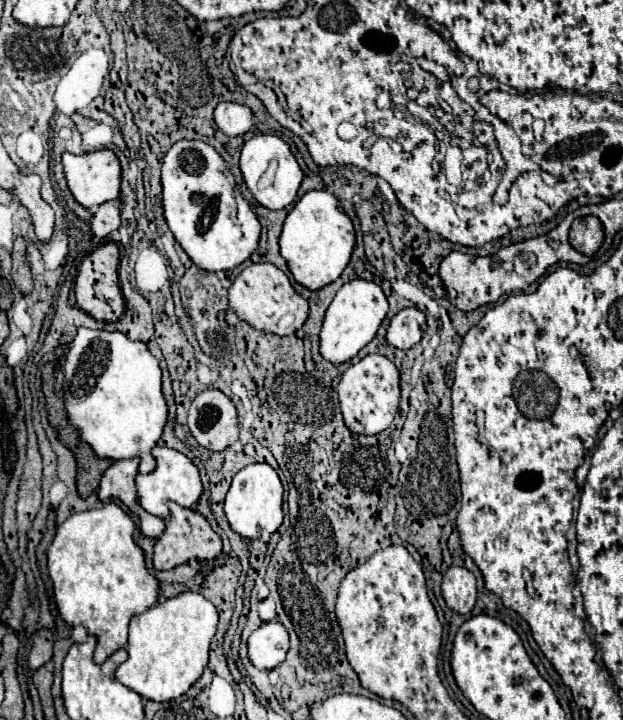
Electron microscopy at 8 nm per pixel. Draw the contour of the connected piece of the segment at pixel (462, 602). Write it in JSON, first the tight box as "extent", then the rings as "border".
{"extent":[442,567,478,615],"border":[[[450,567],[442,579],[442,595],[452,611],[470,615],[478,597],[476,577],[466,567]]]}

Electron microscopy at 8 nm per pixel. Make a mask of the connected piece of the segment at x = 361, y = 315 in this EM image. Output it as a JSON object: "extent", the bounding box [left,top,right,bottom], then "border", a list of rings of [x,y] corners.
{"extent":[320,279,388,365],"border":[[[362,279],[344,283],[336,293],[334,301],[330,303],[330,307],[326,309],[324,323],[320,329],[320,355],[336,365],[350,361],[362,347],[366,347],[374,339],[386,313],[388,301],[376,283]]]}

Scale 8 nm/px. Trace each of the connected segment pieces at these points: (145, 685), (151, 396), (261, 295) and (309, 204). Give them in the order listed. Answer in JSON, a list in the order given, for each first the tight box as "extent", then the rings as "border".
[{"extent":[114,591,216,701],"border":[[[194,591],[162,599],[150,609],[130,619],[128,659],[116,669],[114,679],[150,701],[170,701],[182,697],[208,665],[210,641],[216,633],[216,607]]]},{"extent":[60,327,168,473],"border":[[[78,327],[60,369],[64,407],[68,423],[80,439],[92,447],[100,459],[140,459],[140,473],[156,467],[150,449],[158,443],[168,409],[162,395],[162,373],[158,359],[148,351],[146,343],[130,341],[120,331],[98,331]]]},{"extent":[228,263,308,335],"border":[[[252,263],[248,265],[232,283],[232,287],[228,289],[228,303],[230,307],[236,311],[236,315],[250,323],[254,329],[260,329],[260,331],[266,331],[266,333],[274,333],[274,335],[292,335],[296,329],[300,329],[308,317],[308,301],[302,299],[294,287],[290,285],[290,279],[272,263]]]},{"extent":[280,189,354,291],"border":[[[324,189],[322,191],[308,191],[294,205],[294,209],[288,213],[288,217],[284,221],[284,227],[282,227],[282,233],[280,233],[280,255],[286,259],[294,281],[300,283],[302,287],[310,289],[310,291],[318,291],[324,285],[336,281],[342,275],[344,267],[348,265],[352,249],[354,249],[354,227],[352,227],[352,221],[350,221],[350,217],[346,213],[340,211],[336,197],[330,191],[324,191]]]}]

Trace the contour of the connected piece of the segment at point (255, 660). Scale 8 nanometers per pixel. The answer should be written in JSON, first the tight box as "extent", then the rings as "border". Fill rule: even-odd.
{"extent":[246,621,288,671],"border":[[[272,621],[260,625],[246,641],[248,659],[260,671],[276,669],[288,651],[288,631],[284,625]]]}

